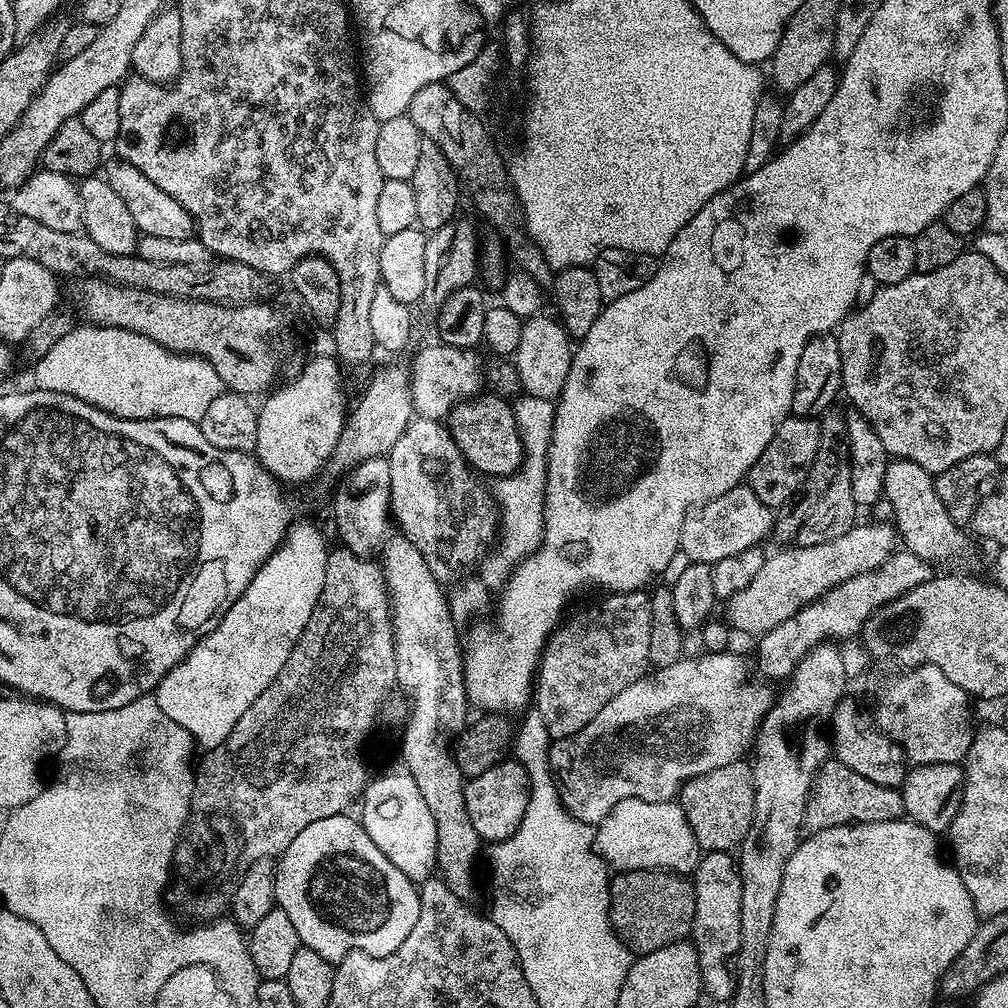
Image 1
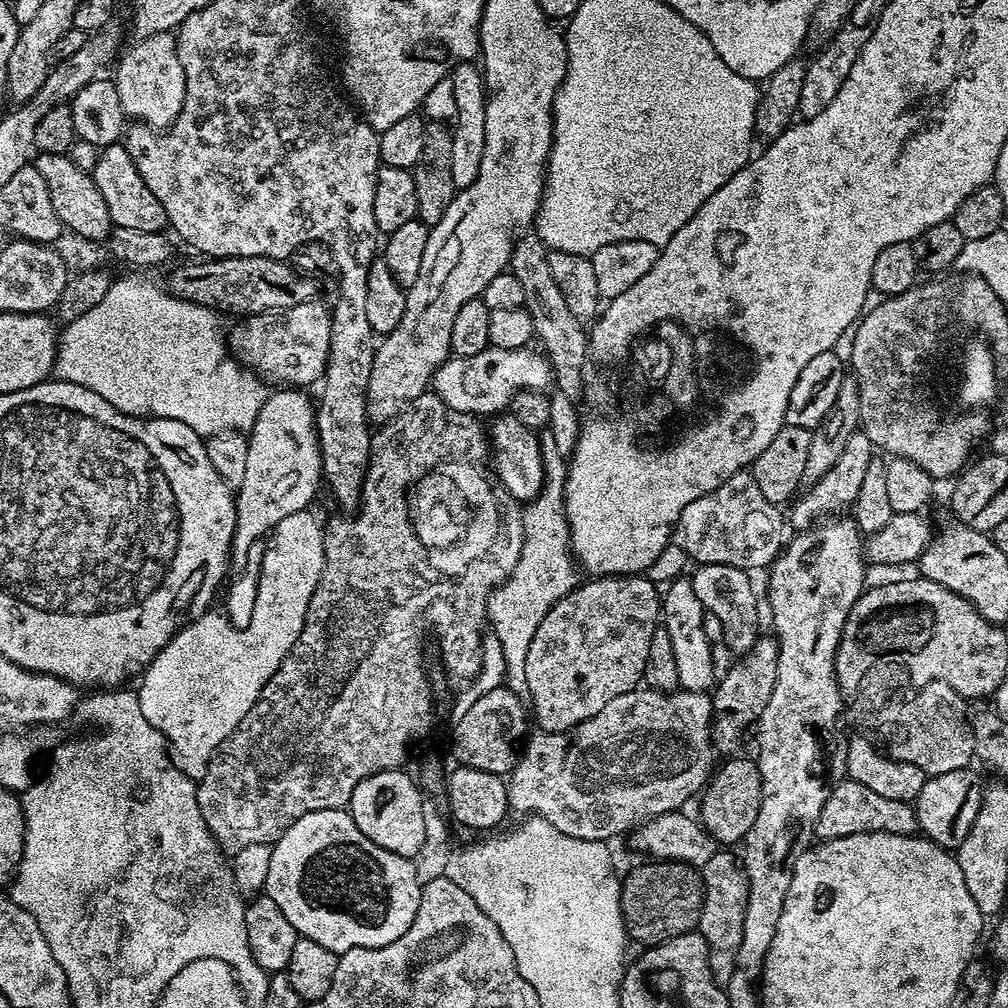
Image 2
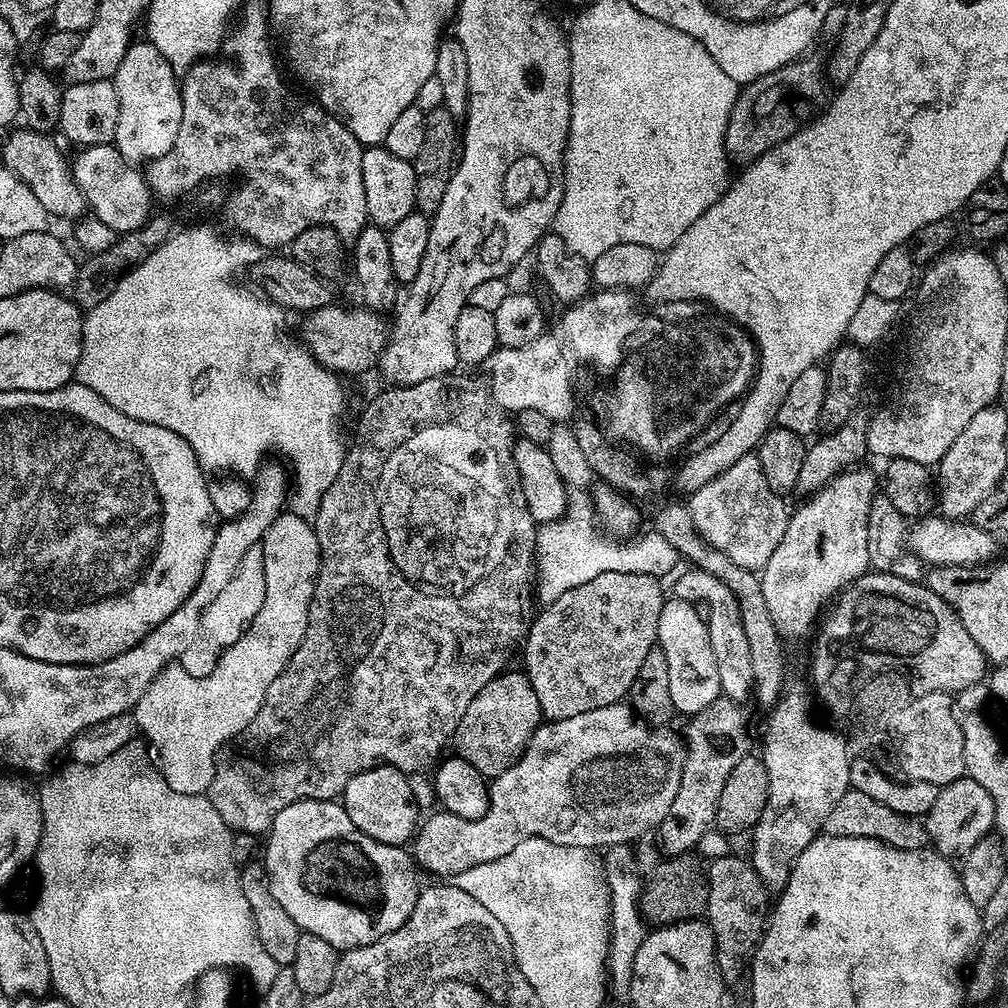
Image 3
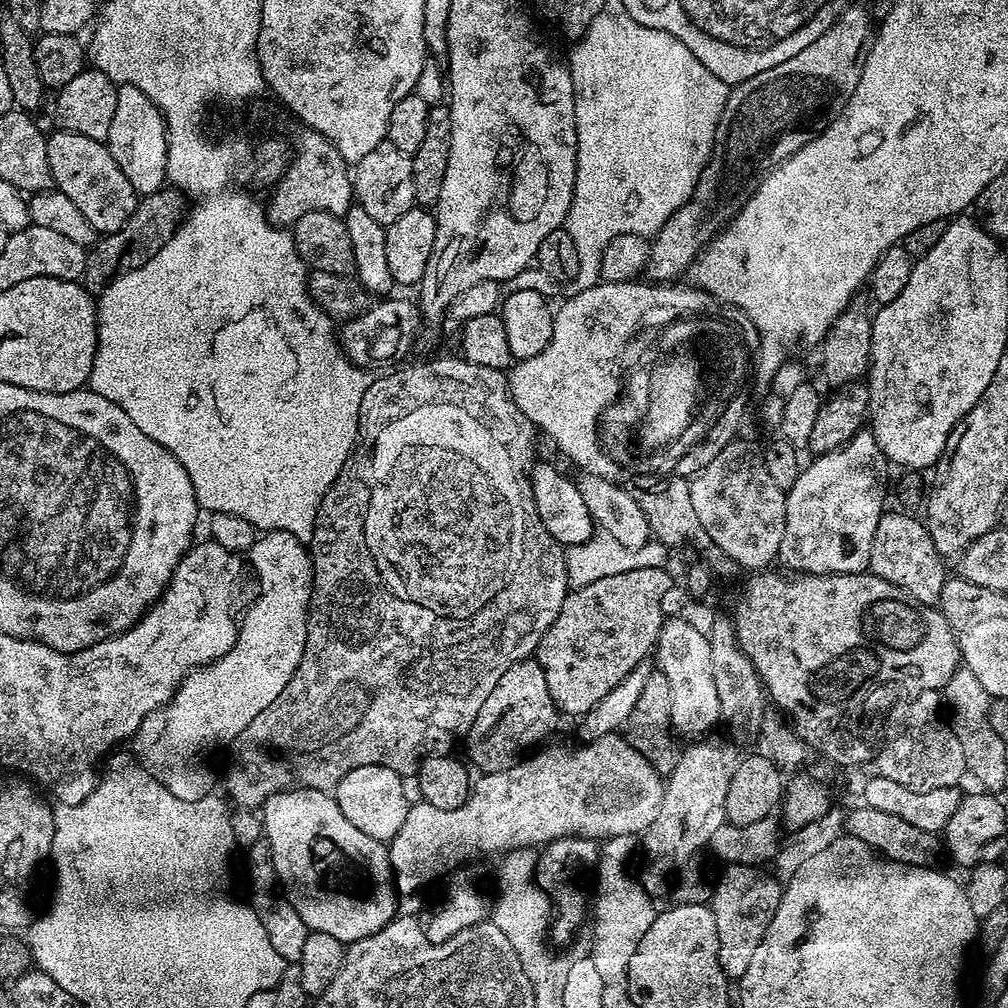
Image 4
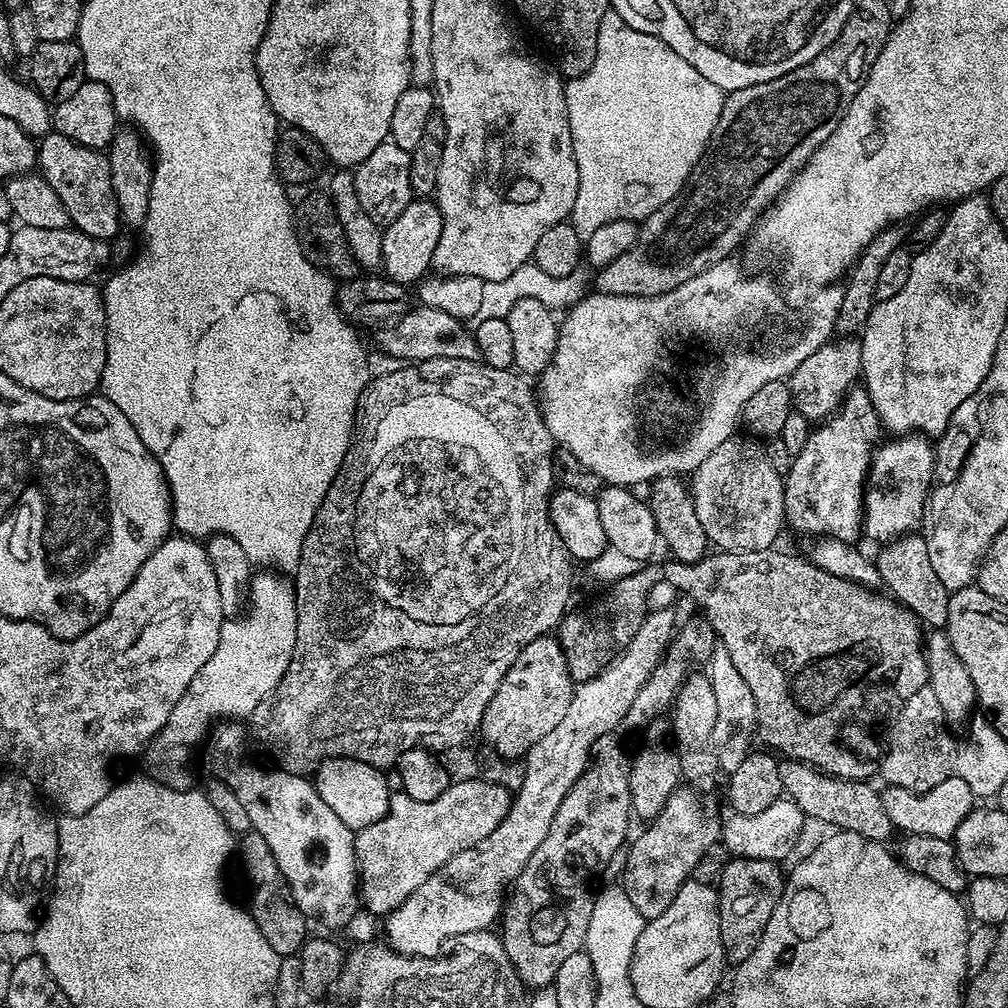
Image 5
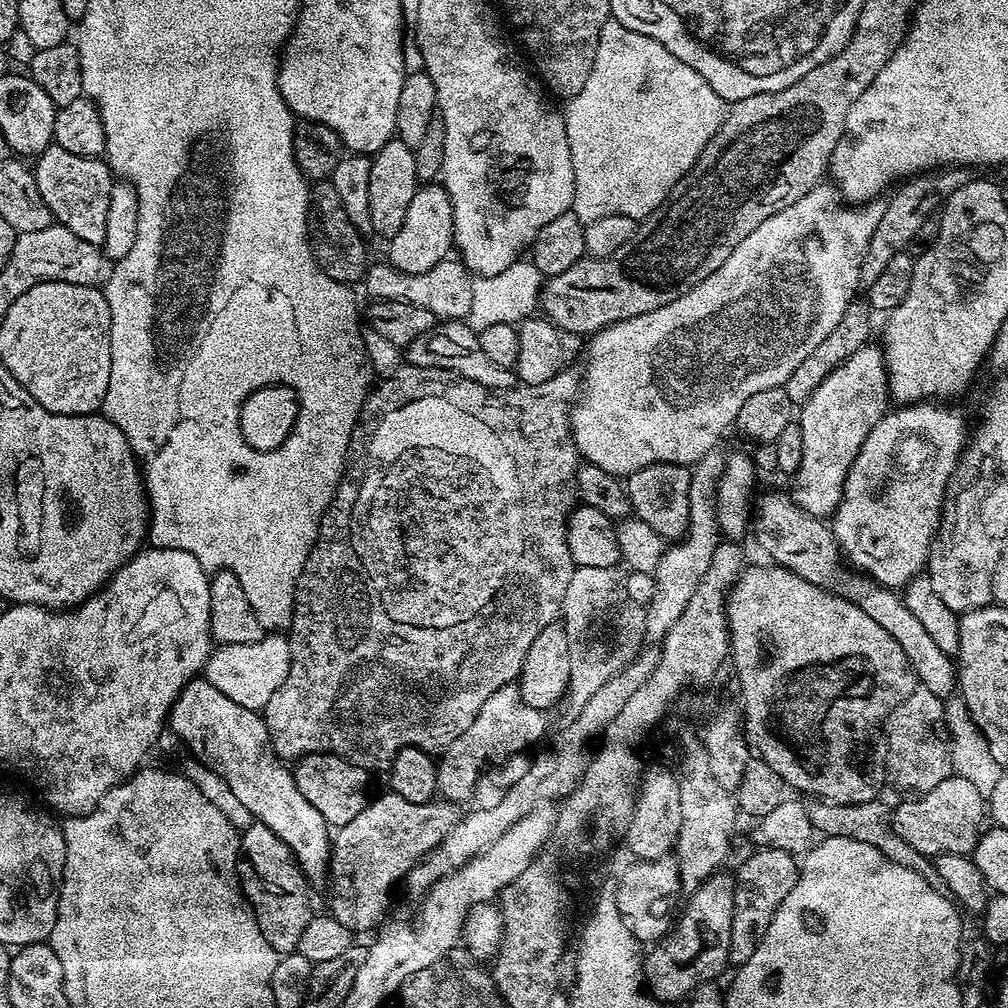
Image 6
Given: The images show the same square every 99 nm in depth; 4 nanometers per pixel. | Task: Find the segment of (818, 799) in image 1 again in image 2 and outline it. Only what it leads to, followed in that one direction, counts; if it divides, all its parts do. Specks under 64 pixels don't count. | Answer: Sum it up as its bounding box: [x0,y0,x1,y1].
[814,778,917,842]

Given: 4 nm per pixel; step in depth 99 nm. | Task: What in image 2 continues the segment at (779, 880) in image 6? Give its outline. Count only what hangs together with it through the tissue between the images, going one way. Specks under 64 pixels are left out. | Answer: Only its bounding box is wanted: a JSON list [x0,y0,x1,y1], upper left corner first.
[698,850,748,986]

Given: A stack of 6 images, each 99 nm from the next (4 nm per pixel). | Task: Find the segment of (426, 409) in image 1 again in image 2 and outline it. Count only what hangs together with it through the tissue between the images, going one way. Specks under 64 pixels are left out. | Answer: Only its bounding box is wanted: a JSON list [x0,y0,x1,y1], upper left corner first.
[431,346,554,418]

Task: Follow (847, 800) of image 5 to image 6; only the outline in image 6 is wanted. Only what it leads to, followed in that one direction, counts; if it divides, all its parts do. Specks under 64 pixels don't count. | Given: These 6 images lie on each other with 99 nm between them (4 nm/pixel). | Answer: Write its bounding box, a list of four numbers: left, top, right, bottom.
[807,799,950,897]

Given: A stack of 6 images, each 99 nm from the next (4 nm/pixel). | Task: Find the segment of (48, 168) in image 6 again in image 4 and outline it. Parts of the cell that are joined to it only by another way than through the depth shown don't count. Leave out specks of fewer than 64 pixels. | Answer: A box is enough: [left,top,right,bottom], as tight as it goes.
[46,130,136,234]

